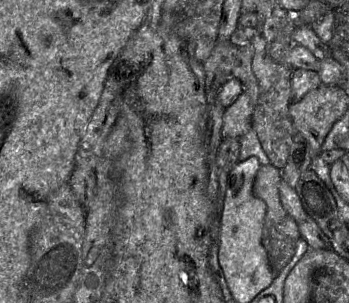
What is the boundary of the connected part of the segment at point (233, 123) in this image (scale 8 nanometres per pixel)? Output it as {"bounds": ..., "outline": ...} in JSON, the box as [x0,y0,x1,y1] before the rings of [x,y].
{"bounds":[222,91,254,138],"outline":[[[243,91],[237,100],[224,110],[222,138],[240,138],[252,129],[254,105]]]}

